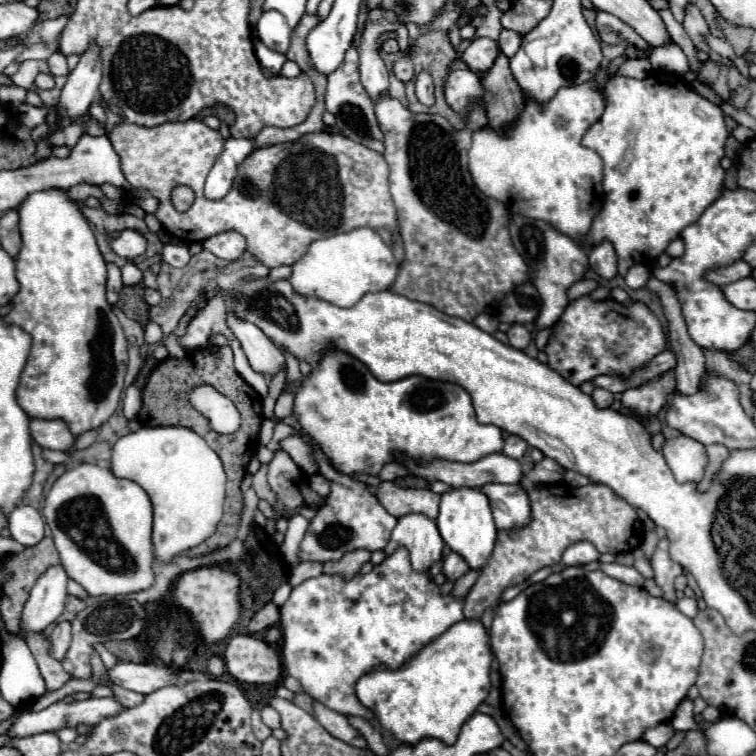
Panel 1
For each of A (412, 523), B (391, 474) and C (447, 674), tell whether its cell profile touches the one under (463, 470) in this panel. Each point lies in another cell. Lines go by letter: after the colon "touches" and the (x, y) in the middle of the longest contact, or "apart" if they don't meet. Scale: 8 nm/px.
A: apart
B: touches (408, 468)
C: apart

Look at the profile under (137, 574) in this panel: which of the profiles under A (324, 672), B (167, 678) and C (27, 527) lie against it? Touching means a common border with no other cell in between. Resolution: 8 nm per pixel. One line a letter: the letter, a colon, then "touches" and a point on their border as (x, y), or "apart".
A: apart
B: apart
C: touches (44, 520)

